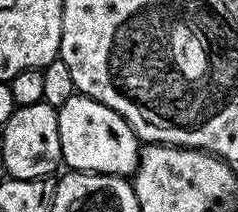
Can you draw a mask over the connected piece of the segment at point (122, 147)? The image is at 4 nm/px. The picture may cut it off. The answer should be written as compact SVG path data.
M75 94L58 108L60 149L63 164L71 171L92 171L95 175L133 176L140 158L140 140L134 131L108 105L86 95Z

